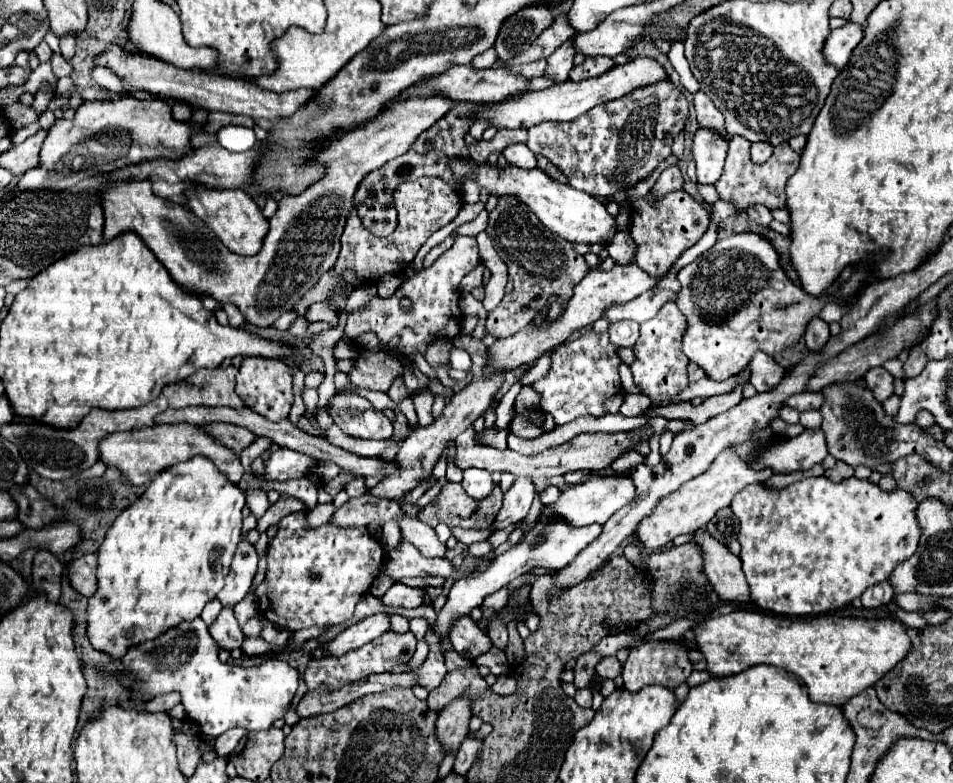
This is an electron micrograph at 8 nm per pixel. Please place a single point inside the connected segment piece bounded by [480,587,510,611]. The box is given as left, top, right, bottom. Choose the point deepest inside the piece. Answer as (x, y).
(500, 598)

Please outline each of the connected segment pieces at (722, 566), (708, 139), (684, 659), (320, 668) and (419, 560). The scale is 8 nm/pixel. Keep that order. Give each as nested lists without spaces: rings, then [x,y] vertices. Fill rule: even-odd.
[[[698,529],[696,533],[692,533],[692,543],[702,551],[704,573],[714,585],[718,597],[726,603],[750,601],[748,583],[742,573],[740,559],[732,555],[726,545],[712,539],[706,529]]]
[[[700,127],[694,133],[692,143],[692,155],[696,161],[696,175],[698,183],[716,183],[722,175],[724,159],[728,151],[728,139],[718,135],[718,131],[706,131],[706,127]]]
[[[644,641],[642,645],[630,649],[628,661],[624,663],[622,677],[624,677],[624,687],[628,691],[640,691],[644,685],[664,685],[668,689],[676,689],[682,681],[688,679],[692,673],[692,663],[688,659],[688,647],[678,641]]]
[[[386,631],[386,635],[380,635],[378,639],[370,641],[368,645],[362,645],[354,651],[348,651],[344,653],[342,657],[328,657],[328,659],[322,659],[322,661],[310,661],[308,663],[308,669],[304,673],[304,681],[308,685],[308,689],[316,689],[322,685],[328,685],[330,689],[340,689],[342,685],[350,683],[350,681],[358,681],[358,679],[364,679],[372,673],[384,673],[384,671],[390,671],[394,669],[400,661],[408,661],[410,655],[414,653],[416,649],[416,637],[408,631],[408,633],[396,633],[396,631]]]
[[[400,545],[398,549],[392,549],[386,553],[386,563],[384,563],[384,573],[394,575],[394,579],[404,579],[404,577],[452,577],[456,575],[456,567],[444,557],[428,559],[418,553],[414,545]]]

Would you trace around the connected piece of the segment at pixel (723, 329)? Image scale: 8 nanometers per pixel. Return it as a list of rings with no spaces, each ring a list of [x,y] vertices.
[[[736,233],[728,239],[720,239],[712,249],[702,253],[696,261],[682,267],[678,271],[680,293],[676,299],[678,309],[686,317],[686,331],[682,337],[682,351],[684,355],[698,363],[714,381],[724,381],[740,371],[746,369],[754,351],[762,349],[768,355],[776,355],[780,349],[794,345],[806,329],[806,323],[814,319],[822,307],[832,301],[838,293],[842,281],[846,283],[856,273],[856,267],[846,267],[836,283],[828,287],[828,291],[820,297],[808,295],[802,291],[800,283],[794,283],[780,265],[780,255],[770,239],[762,237],[760,233]]]

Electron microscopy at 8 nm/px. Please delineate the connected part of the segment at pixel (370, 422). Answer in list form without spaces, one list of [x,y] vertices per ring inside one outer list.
[[[340,393],[332,403],[332,417],[352,437],[388,439],[392,423],[386,415],[378,415],[368,399],[354,393]]]

